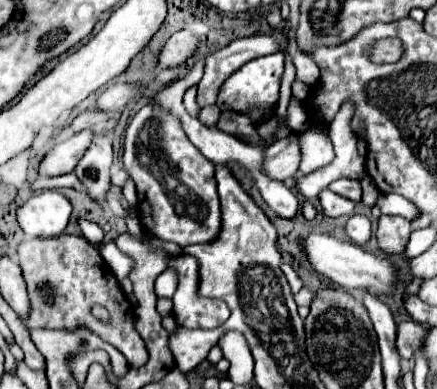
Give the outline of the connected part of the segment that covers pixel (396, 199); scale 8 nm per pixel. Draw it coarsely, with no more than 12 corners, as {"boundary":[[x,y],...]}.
{"boundary":[[379,194],[381,214],[415,218],[417,208],[397,194]]}

